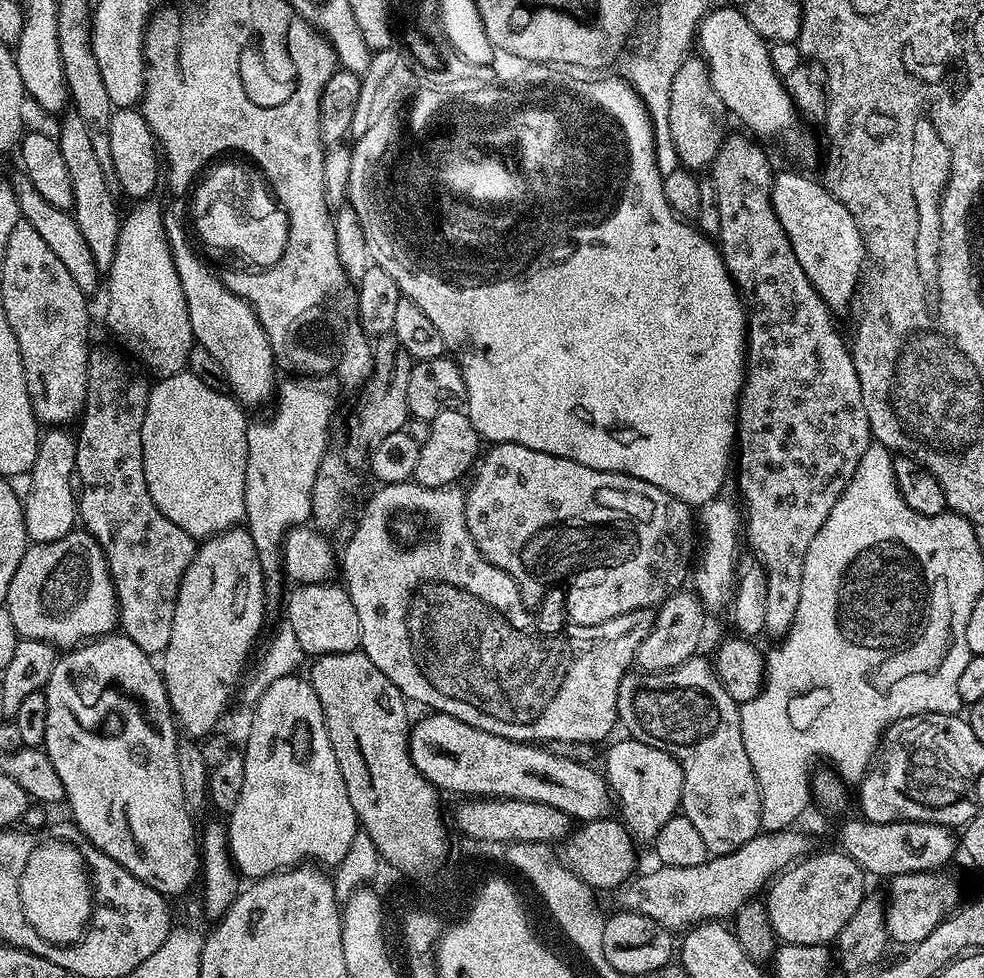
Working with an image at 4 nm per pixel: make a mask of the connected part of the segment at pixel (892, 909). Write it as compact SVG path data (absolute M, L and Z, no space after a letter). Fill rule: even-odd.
M935 871L911 872L901 876L893 876L887 881L888 900L886 899L886 926L888 935L903 946L911 946L922 942L944 919L957 907L956 899L960 892L952 880L938 876Z

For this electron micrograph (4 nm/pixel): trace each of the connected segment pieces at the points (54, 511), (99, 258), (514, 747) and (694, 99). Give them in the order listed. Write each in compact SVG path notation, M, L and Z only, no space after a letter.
M49 427L40 437L38 454L29 475L30 490L25 495L24 521L33 543L57 541L72 532L78 522L78 498L74 487L77 460L76 439L65 427Z
M68 114L60 124L58 139L66 170L70 170L70 186L74 188L74 202L70 209L72 217L78 222L78 230L82 230L82 238L86 238L86 246L90 246L96 267L108 270L114 262L122 221L122 212L116 209L117 197L110 186L106 186L106 174L102 174L102 166L94 154L94 145L90 142L90 133L82 118Z
M445 712L424 714L420 721L411 725L408 734L408 750L414 766L430 781L437 790L461 792L464 798L503 798L506 800L525 800L552 806L572 817L576 822L602 820L609 815L610 793L608 783L599 771L587 768L568 756L547 752L547 747L532 742L517 742L501 736L478 730L466 722Z
M700 58L685 60L670 86L670 134L674 137L674 150L678 150L680 167L699 170L711 166L726 139L724 119L729 116L727 106L718 98L718 90L714 90L714 82L710 82L708 65Z

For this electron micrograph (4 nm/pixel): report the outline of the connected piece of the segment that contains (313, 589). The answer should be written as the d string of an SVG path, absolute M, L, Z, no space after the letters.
M325 582L301 584L291 590L293 592L288 596L286 621L298 637L305 657L346 654L360 648L362 630L358 626L358 610L354 610L354 602L350 602L347 588L336 582Z

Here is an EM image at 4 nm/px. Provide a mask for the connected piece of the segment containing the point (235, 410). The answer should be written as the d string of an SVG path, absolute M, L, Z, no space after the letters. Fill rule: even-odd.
M187 370L178 372L172 377L157 379L155 383L151 385L148 393L146 422L142 422L144 473L146 474L146 486L150 490L150 498L154 498L154 506L158 506L158 510L162 510L162 514L166 514L166 518L170 518L170 522L182 526L182 530L186 530L186 534L190 534L194 538L217 536L220 532L237 527L244 520L244 511L246 510L246 502L244 501L244 491L246 490L246 434L248 433L250 420L249 417L244 417L245 409L240 401L233 398L228 392L210 390L210 386L206 386L201 380L194 378L194 374Z

